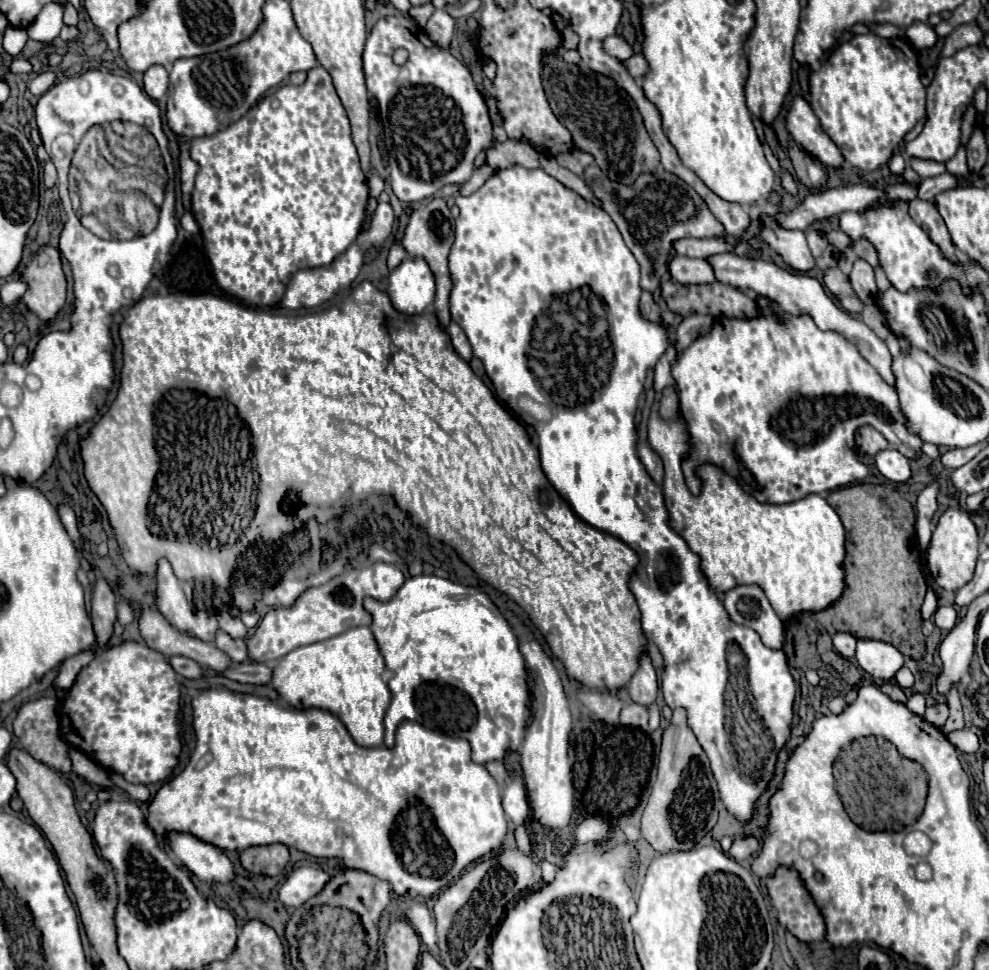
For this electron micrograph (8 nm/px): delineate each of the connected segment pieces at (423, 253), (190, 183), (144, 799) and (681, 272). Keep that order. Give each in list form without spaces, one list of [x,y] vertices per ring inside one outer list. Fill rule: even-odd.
[[[434,197],[424,207],[412,211],[410,223],[408,223],[404,239],[402,239],[406,253],[408,255],[420,255],[420,257],[428,259],[428,265],[432,267],[432,271],[436,275],[436,303],[434,305],[438,309],[438,319],[444,327],[450,323],[450,303],[448,303],[448,299],[450,299],[450,291],[452,291],[452,277],[450,277],[450,269],[448,269],[448,255],[450,255],[452,237],[454,237],[452,227],[454,227],[454,219],[452,219],[452,213],[446,205],[446,199]]]
[[[182,149],[180,155],[180,181],[182,181],[182,191],[184,191],[184,207],[190,207],[190,191],[194,187],[194,177],[196,177],[196,163],[190,159],[188,149]]]
[[[110,773],[110,777],[114,779],[114,783],[116,783],[120,789],[128,791],[128,795],[130,795],[134,801],[138,801],[138,803],[150,803],[152,795],[150,795],[150,791],[148,791],[146,785],[134,785],[134,783],[128,783],[128,781],[124,781],[120,775],[116,775],[116,773]]]
[[[674,255],[670,261],[670,275],[674,281],[684,283],[684,285],[716,283],[714,267],[710,265],[708,259],[692,259],[692,257]]]

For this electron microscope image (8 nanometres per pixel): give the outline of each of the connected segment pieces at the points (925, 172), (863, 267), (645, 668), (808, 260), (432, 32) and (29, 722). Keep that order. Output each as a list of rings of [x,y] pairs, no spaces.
[[[910,159],[912,161],[912,169],[922,177],[934,177],[934,175],[942,175],[946,169],[942,163],[936,161],[924,161],[924,159]]]
[[[858,259],[854,263],[852,273],[850,273],[850,283],[864,305],[876,305],[878,289],[874,281],[874,269],[864,259]]]
[[[642,651],[638,657],[638,671],[634,673],[634,677],[628,683],[628,693],[630,693],[632,701],[636,701],[636,703],[650,705],[652,701],[656,701],[658,675],[656,675],[656,669],[646,651]]]
[[[764,215],[764,231],[762,241],[768,245],[768,249],[782,257],[782,261],[792,267],[796,273],[806,273],[814,269],[814,257],[808,249],[806,235],[802,231],[786,231],[782,229],[772,217]]]
[[[434,11],[434,15],[428,19],[424,31],[426,35],[436,43],[440,45],[442,49],[450,45],[450,39],[452,39],[452,31],[454,31],[454,19],[446,13],[446,11]]]
[[[42,697],[30,703],[24,703],[14,719],[14,735],[22,743],[22,747],[40,763],[46,763],[58,771],[70,771],[68,759],[68,745],[58,735],[58,699],[56,697]]]

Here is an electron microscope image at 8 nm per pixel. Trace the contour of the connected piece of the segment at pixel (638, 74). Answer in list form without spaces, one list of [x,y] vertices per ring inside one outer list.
[[[642,53],[632,55],[632,59],[628,59],[626,67],[628,67],[628,71],[630,71],[630,75],[632,75],[634,79],[644,79],[644,77],[648,75],[648,61],[644,59]]]

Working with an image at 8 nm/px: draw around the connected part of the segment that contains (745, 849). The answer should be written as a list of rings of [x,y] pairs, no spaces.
[[[746,837],[746,839],[734,839],[734,845],[730,849],[730,855],[736,859],[736,861],[744,861],[752,851],[758,849],[758,843],[756,839],[752,837]]]

